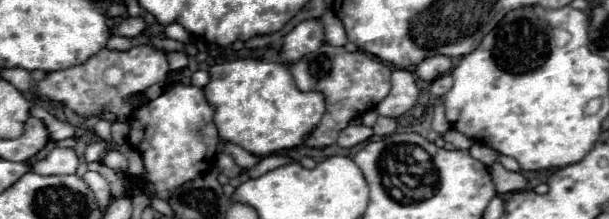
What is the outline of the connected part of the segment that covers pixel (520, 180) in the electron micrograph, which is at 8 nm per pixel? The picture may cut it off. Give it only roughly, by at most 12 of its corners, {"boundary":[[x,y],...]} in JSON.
{"boundary":[[494,164],[490,174],[498,194],[524,188],[520,172]]}

